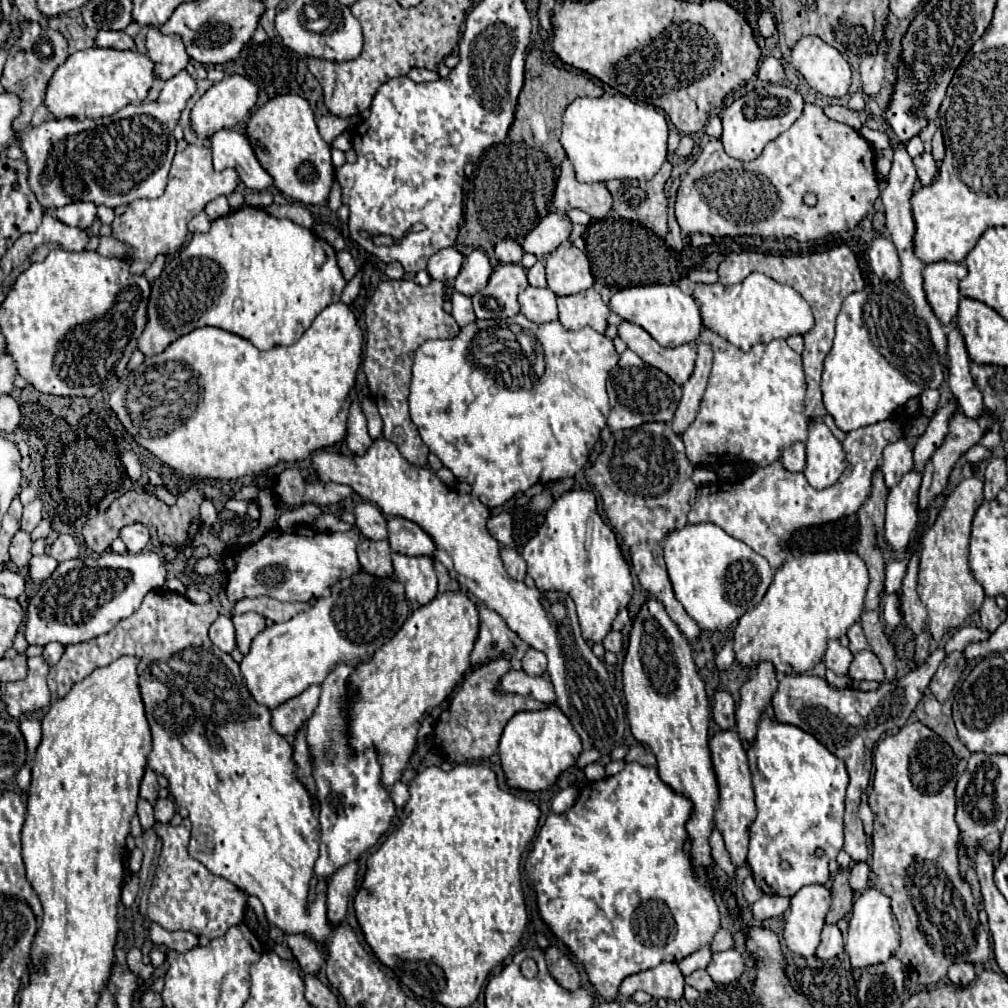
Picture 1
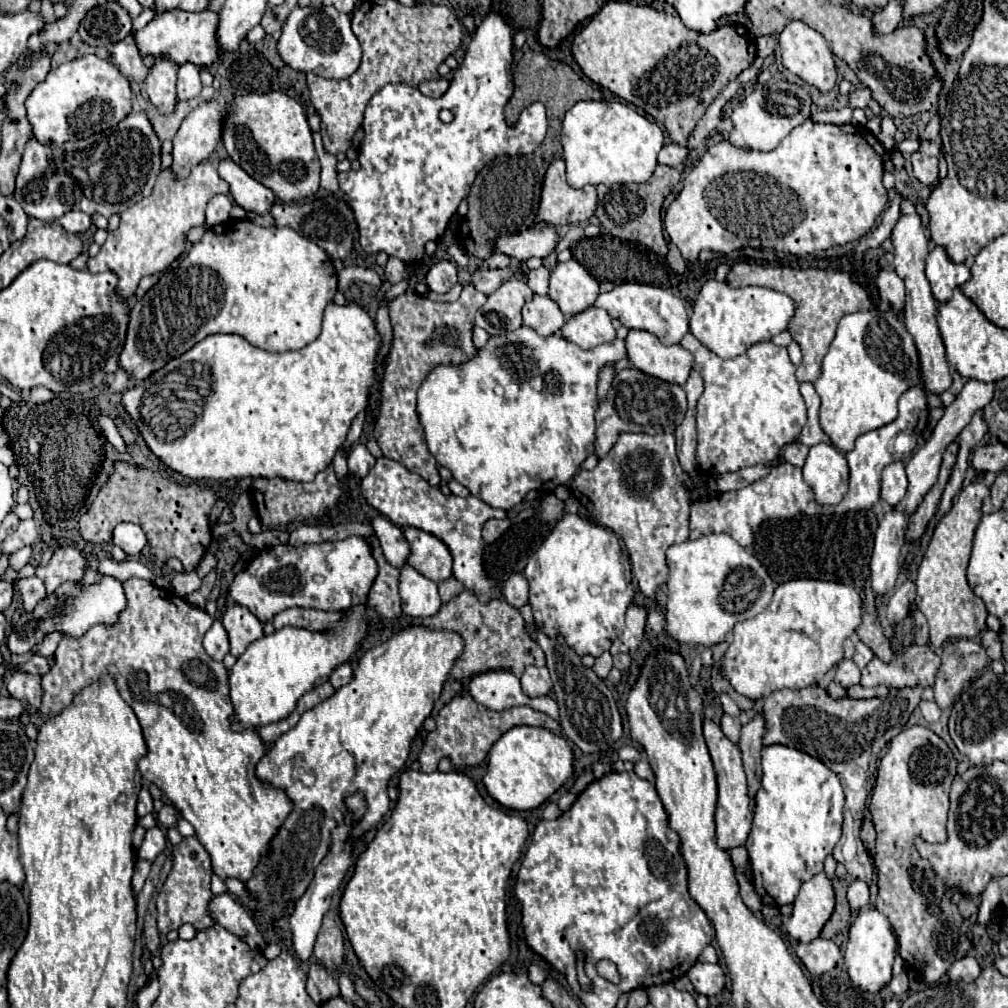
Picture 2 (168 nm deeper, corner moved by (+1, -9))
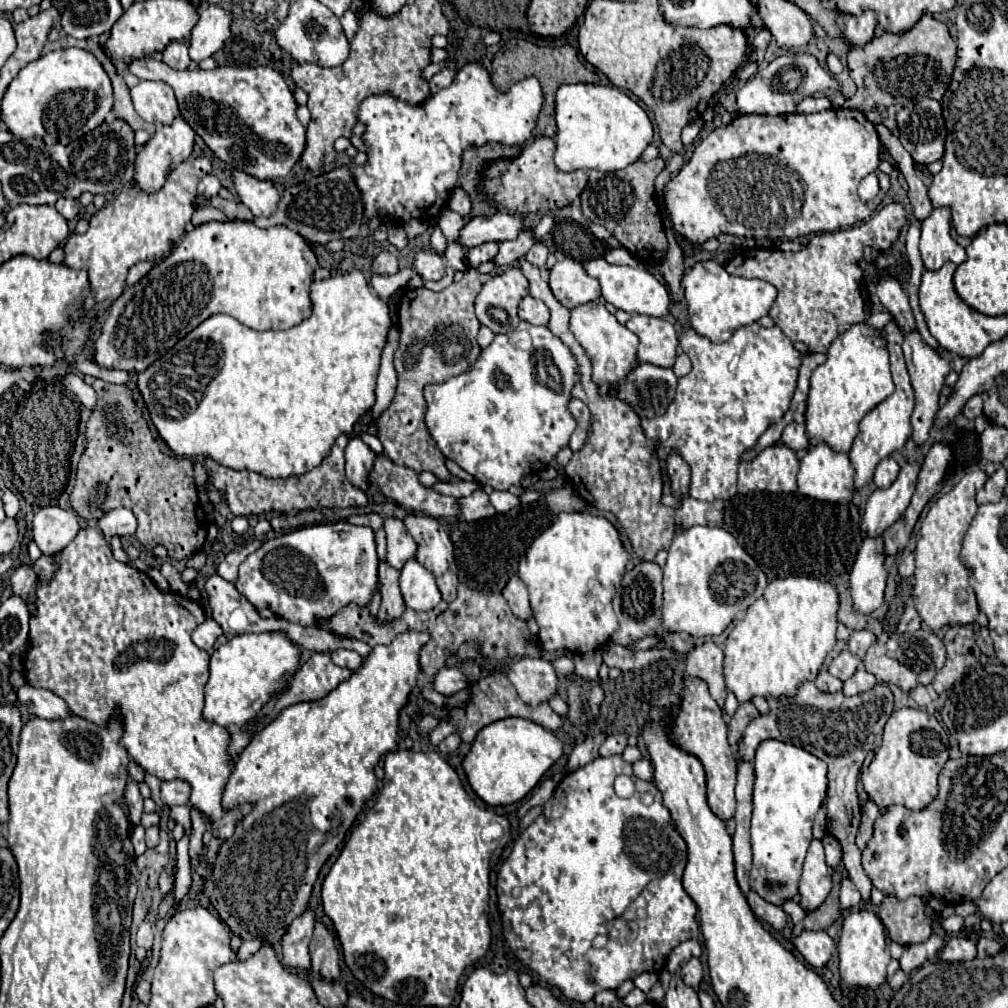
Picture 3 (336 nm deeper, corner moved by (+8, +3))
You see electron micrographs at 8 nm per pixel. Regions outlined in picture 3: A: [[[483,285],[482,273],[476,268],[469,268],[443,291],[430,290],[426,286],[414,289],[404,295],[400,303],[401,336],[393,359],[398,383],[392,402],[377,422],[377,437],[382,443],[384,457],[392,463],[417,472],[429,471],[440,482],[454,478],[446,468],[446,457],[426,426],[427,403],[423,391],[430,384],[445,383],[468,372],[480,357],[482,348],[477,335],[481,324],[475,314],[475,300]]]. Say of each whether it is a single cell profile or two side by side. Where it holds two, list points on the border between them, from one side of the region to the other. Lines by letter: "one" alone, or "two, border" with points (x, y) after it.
A: one

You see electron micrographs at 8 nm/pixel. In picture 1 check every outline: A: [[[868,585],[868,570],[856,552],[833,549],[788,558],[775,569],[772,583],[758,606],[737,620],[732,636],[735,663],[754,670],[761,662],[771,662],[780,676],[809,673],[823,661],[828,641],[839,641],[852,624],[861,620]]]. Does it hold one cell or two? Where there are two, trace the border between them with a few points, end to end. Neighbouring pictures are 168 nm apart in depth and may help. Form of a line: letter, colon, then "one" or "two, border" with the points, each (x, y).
A: one

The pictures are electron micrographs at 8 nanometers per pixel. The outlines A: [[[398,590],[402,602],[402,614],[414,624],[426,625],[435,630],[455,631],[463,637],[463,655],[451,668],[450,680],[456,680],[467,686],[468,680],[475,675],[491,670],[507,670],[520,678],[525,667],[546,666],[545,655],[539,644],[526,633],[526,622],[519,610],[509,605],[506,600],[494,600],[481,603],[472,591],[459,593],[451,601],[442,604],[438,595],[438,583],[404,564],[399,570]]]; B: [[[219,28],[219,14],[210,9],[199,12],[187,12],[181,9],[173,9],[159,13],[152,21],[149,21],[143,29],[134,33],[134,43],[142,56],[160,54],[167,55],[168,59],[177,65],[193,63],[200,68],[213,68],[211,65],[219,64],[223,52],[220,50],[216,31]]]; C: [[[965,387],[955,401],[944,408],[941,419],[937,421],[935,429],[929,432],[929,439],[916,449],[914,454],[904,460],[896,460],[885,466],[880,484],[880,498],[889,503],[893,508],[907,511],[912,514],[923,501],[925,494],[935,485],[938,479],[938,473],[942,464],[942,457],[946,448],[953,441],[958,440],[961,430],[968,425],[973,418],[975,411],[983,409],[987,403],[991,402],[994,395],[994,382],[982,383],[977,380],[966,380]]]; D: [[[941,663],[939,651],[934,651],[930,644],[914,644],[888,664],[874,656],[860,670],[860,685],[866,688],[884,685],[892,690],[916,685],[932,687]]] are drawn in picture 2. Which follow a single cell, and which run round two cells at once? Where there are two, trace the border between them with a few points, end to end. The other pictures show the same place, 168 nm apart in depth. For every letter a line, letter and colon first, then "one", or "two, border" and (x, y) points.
A: two, border (441, 603), (435, 614), (416, 618), (412, 621)
B: one
C: two, border (905, 461), (906, 491), (896, 507)
D: one

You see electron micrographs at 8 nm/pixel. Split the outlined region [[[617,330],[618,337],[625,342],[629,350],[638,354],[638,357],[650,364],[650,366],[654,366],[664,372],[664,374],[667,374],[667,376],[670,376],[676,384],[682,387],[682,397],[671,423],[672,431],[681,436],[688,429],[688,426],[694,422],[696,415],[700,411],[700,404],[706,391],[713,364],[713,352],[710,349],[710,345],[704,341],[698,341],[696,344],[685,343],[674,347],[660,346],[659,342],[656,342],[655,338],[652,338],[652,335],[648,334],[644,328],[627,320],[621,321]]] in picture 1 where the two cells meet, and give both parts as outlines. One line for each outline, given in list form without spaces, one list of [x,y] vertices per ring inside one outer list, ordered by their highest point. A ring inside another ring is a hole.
[[[627,320],[621,321],[617,330],[618,337],[625,342],[629,350],[638,354],[638,357],[650,366],[670,376],[676,384],[682,387],[692,375],[697,357],[696,344],[660,346],[644,328]]]
[[[704,341],[696,342],[697,357],[694,371],[682,385],[682,397],[671,423],[672,431],[681,436],[688,426],[694,422],[700,411],[700,404],[705,394],[709,374],[713,364],[713,352]]]

